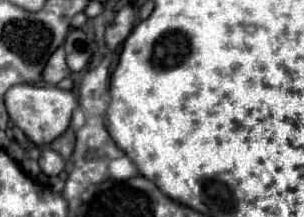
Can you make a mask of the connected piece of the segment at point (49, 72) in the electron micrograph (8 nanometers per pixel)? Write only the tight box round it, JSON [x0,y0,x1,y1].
[42,47,70,85]

